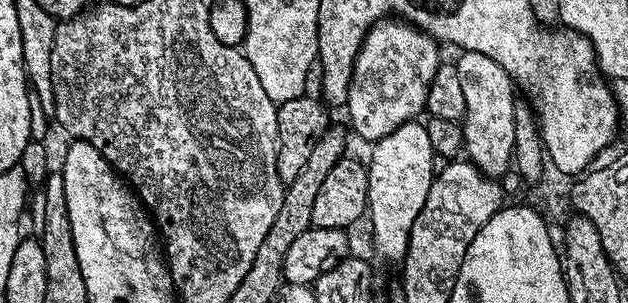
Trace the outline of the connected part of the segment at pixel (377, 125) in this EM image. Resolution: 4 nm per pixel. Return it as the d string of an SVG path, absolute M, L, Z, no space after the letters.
M388 17L376 23L364 34L364 40L360 42L360 52L352 66L352 80L348 86L348 119L352 127L364 139L375 141L386 137L386 133L394 133L398 125L413 122L419 111L426 108L426 97L430 89L430 81L434 79L434 73L440 67L442 56L441 48L435 39L425 35L410 23L397 21Z

